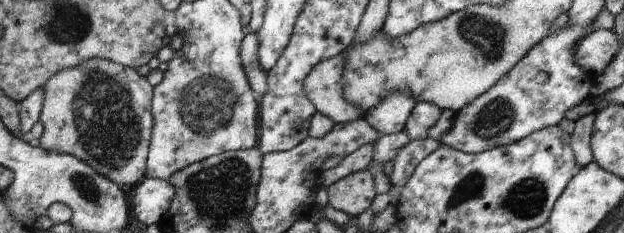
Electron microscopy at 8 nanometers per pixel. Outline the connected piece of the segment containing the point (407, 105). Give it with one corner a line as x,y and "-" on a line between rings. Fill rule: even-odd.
391,92
388,97
384,97
374,109
371,109
364,118
381,135
390,135
404,130
407,119
415,108
416,100
408,93

